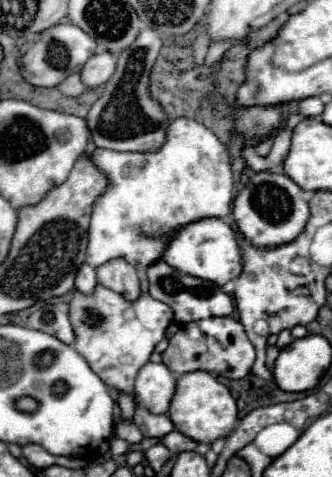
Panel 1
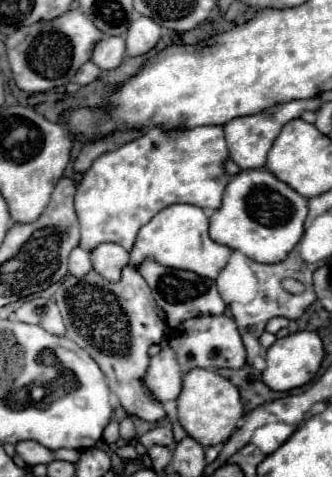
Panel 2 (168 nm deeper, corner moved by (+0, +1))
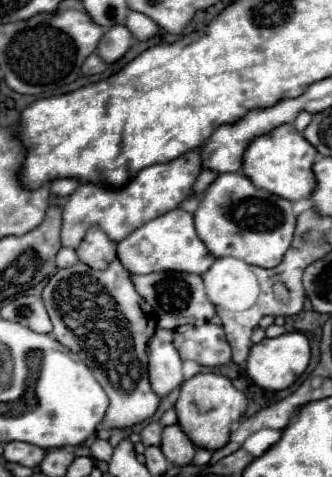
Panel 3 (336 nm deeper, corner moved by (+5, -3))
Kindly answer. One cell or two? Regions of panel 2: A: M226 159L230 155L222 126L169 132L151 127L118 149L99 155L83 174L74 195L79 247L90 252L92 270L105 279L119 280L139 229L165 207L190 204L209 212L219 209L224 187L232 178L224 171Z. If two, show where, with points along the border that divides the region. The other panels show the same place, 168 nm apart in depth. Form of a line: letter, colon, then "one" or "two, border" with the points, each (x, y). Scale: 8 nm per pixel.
A: two, border (89, 251), (99, 242), (108, 241), (117, 242), (128, 251)

